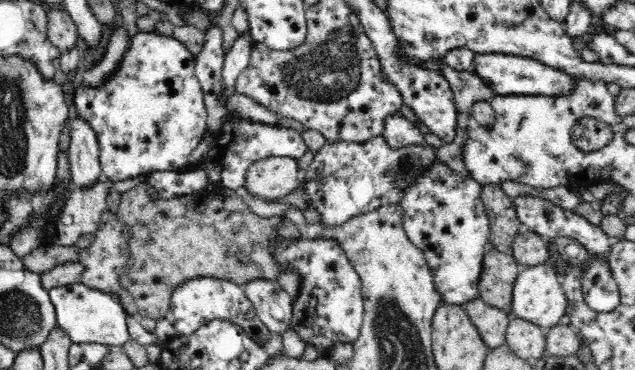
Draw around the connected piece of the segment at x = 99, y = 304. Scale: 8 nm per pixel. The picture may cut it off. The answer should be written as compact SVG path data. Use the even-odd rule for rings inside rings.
M76 282L49 288L51 302L55 305L58 326L73 344L96 343L123 347L131 336L125 323L125 309L110 296L102 296L97 289Z

